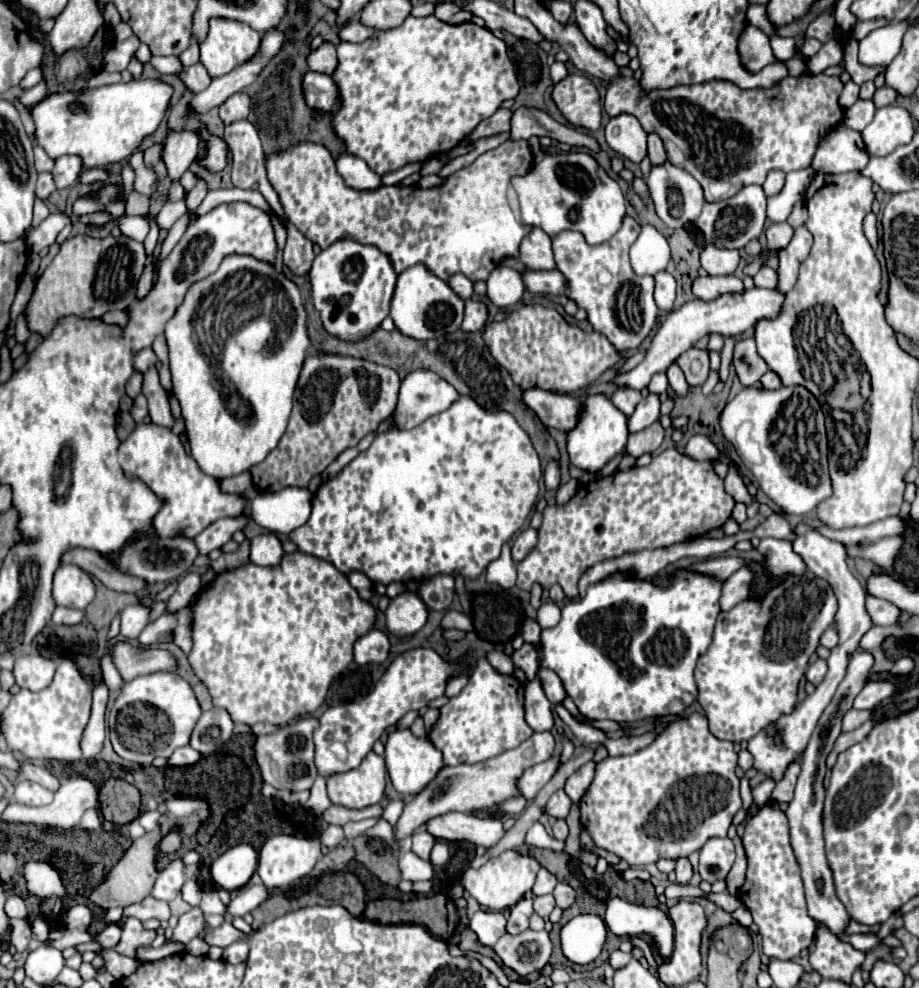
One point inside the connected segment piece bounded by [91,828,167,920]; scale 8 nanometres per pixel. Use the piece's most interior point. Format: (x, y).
(132, 879)

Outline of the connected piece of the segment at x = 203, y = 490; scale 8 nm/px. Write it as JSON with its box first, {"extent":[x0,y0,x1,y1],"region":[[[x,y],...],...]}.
{"extent":[117,422,249,538],"region":[[[153,422],[137,424],[135,430],[119,444],[117,456],[125,478],[139,478],[157,498],[163,500],[161,510],[151,522],[157,538],[193,538],[219,518],[237,518],[247,512],[249,502],[241,494],[223,492],[217,478],[203,474],[197,468],[197,462],[187,454],[181,438],[169,428]]]}

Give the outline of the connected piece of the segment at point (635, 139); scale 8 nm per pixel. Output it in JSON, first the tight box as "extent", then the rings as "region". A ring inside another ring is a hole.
{"extent":[605,116,647,164],"region":[[[633,116],[611,118],[605,126],[605,138],[617,154],[635,164],[647,156],[647,132]]]}

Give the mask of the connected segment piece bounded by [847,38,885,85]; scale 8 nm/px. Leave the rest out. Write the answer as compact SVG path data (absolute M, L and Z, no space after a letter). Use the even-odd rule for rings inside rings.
M851 38L847 42L847 72L851 74L851 79L856 84L863 84L866 81L873 81L877 74L883 74L885 68L883 66L873 66L873 68L865 68L863 64L859 64L857 60L857 40Z

